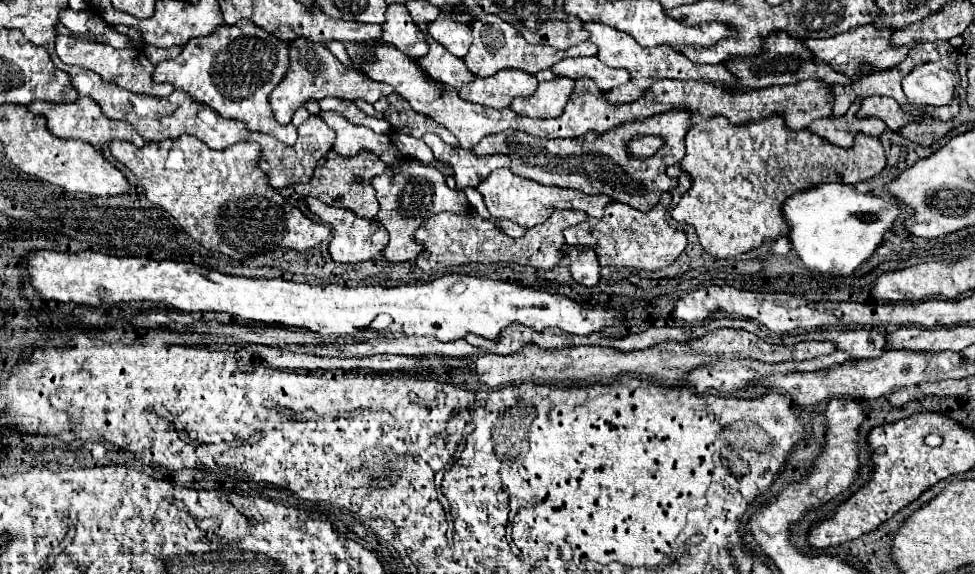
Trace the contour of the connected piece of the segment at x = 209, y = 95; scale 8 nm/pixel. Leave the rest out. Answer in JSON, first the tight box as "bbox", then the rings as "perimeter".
{"bbox":[152,21,296,145],"perimeter":[[[240,21],[232,27],[222,23],[220,31],[190,39],[176,59],[158,63],[152,79],[156,83],[172,83],[176,89],[190,93],[194,101],[210,105],[222,117],[244,121],[252,131],[268,133],[286,145],[294,145],[296,127],[292,123],[276,123],[268,103],[268,95],[288,73],[288,59],[288,43],[276,39],[276,35],[268,35],[268,31],[260,31],[252,21]]]}

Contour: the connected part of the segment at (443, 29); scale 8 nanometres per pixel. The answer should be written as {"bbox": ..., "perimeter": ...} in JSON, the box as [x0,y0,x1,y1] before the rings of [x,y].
{"bbox":[428,13,472,57],"perimeter":[[[442,13],[428,25],[428,35],[432,35],[456,57],[464,57],[472,43],[470,25],[456,23],[452,15],[442,15]]]}

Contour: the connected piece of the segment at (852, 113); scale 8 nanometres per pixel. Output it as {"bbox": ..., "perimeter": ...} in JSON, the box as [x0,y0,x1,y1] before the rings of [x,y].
{"bbox":[808,99,886,147],"perimeter":[[[856,99],[856,103],[852,103],[850,111],[846,115],[842,115],[840,119],[836,117],[828,117],[828,119],[818,119],[814,121],[808,131],[824,137],[826,141],[830,141],[832,145],[840,145],[840,147],[852,147],[856,133],[866,133],[872,137],[880,137],[886,131],[886,125],[882,119],[876,117],[868,117],[868,119],[860,119],[856,117],[856,111],[860,109],[862,99]]]}

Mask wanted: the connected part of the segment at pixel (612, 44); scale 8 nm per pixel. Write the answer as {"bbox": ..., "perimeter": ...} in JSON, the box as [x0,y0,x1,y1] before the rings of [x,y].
{"bbox":[582,23,734,105],"perimeter":[[[582,23],[582,27],[586,31],[590,31],[590,41],[598,47],[598,59],[602,63],[606,63],[608,67],[622,67],[626,71],[630,71],[632,75],[632,83],[626,83],[626,85],[620,85],[612,91],[606,93],[606,99],[612,103],[612,105],[618,105],[618,103],[630,103],[630,101],[636,101],[640,97],[640,91],[644,93],[650,85],[654,85],[658,79],[664,79],[664,77],[678,77],[678,79],[700,79],[700,81],[710,81],[710,83],[726,83],[726,85],[734,85],[734,75],[722,65],[698,65],[698,63],[692,63],[686,55],[680,55],[680,51],[672,49],[672,47],[640,47],[636,41],[630,39],[630,35],[624,35],[624,31],[616,31],[604,23]]]}

